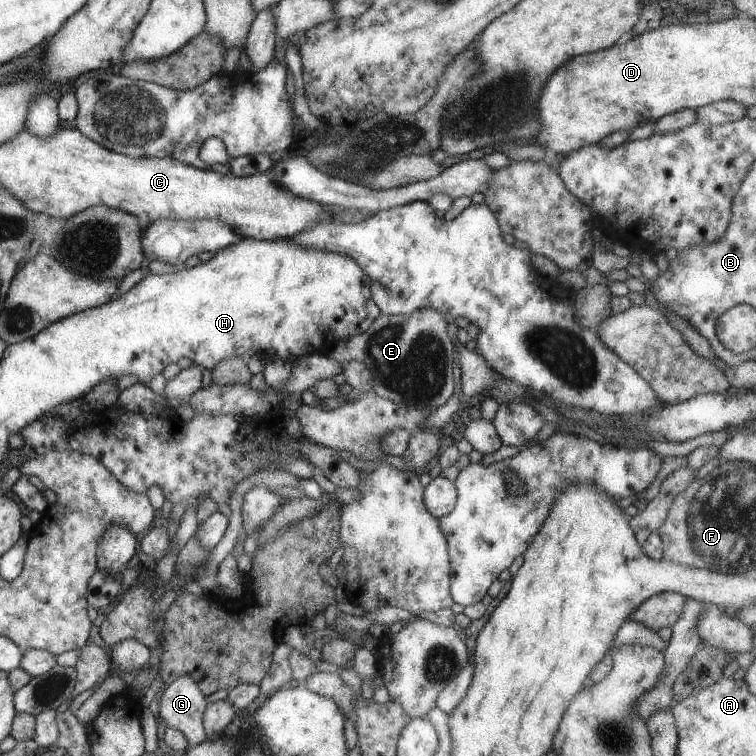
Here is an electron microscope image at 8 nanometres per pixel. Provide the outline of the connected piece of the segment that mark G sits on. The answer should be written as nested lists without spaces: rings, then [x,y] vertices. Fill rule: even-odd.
[[[178,676],[168,684],[159,698],[158,715],[165,726],[179,730],[187,739],[187,746],[197,746],[207,736],[203,730],[202,714],[207,703],[199,688],[193,684],[189,676]]]

